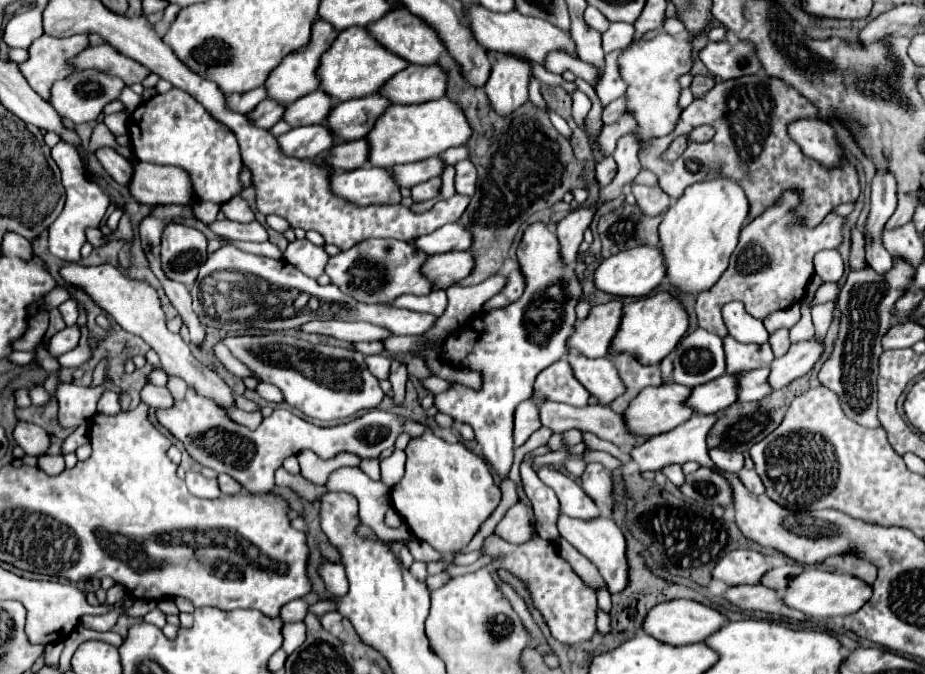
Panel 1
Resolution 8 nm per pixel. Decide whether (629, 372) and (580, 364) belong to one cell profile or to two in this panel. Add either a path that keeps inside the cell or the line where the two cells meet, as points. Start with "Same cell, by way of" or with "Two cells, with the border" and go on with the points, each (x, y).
Two cells, with the border (606, 357), (618, 369), (619, 379), (622, 379), (625, 386), (624, 393), (607, 405)

